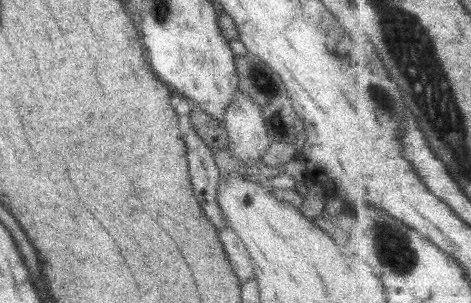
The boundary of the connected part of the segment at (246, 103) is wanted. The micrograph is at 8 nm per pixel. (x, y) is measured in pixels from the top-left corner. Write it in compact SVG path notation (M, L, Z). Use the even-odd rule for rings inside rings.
M238 91L224 111L225 114L222 116L221 125L226 130L228 138L227 150L231 156L239 158L243 164L253 167L255 162L263 160L263 156L267 153L270 144L270 138L260 108L246 94Z

